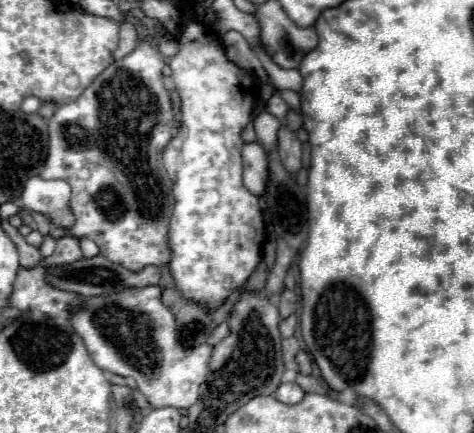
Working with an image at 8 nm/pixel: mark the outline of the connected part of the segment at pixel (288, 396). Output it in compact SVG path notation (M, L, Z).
M282 383L282 385L276 389L274 397L276 397L278 401L282 401L282 403L300 403L300 399L304 397L304 391L300 389L298 383Z

